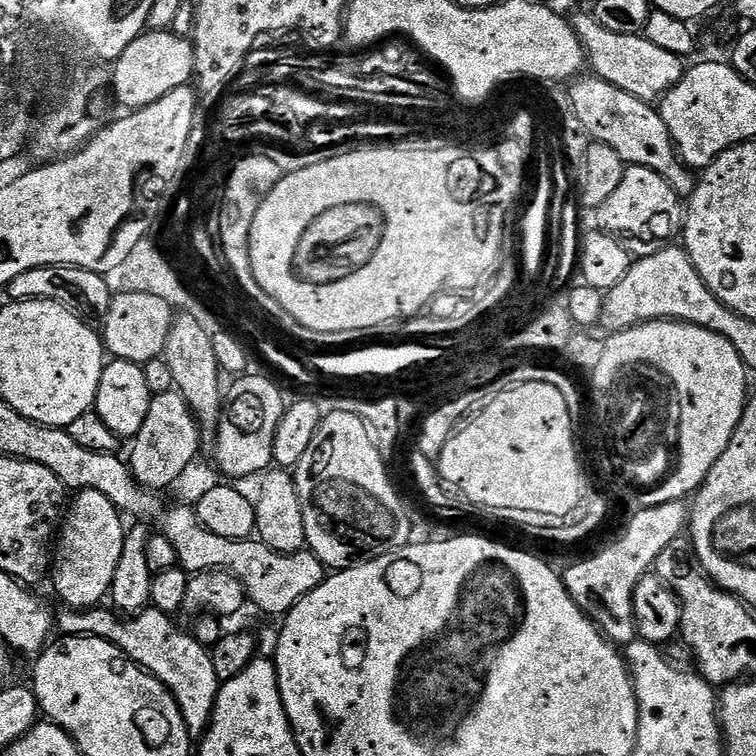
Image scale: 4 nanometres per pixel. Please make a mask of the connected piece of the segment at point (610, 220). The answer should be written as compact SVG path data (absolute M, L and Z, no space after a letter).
M629 165L624 172L623 180L618 186L618 190L614 192L606 200L603 206L598 210L598 216L602 222L601 227L611 235L615 236L636 236L646 240L656 238L662 242L664 238L670 238L675 233L676 235L681 231L684 221L684 205L682 206L680 200L681 195L669 183L667 177L661 175L650 167L638 167L636 165Z

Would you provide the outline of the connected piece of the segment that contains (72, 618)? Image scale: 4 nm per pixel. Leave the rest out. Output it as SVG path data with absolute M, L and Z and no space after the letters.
M149 606L135 618L125 618L107 607L64 610L58 628L64 636L97 636L117 644L136 664L151 672L172 691L180 704L188 731L200 734L212 723L212 711L220 693L220 675L214 670L211 651L196 640L191 631L183 632L164 612Z

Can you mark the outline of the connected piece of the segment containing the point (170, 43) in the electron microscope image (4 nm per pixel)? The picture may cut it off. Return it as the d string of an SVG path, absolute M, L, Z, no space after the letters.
M145 31L120 55L114 64L114 89L116 96L125 104L125 109L135 110L152 104L158 98L170 94L176 87L187 85L196 70L196 50L191 39L175 36L175 31Z

